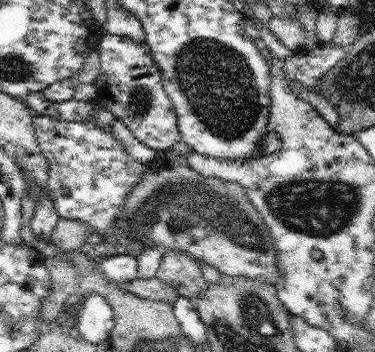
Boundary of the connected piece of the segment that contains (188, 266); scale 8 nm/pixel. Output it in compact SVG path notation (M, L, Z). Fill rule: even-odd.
M181 250L163 253L156 277L172 286L179 296L195 299L208 289L201 266Z

